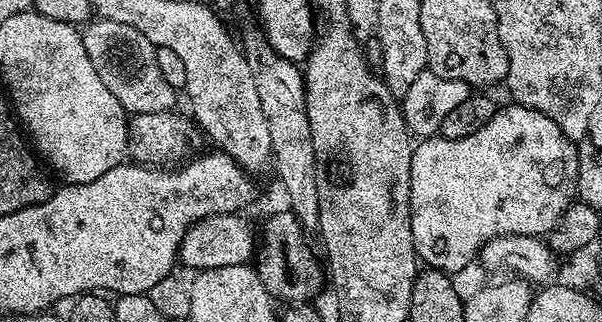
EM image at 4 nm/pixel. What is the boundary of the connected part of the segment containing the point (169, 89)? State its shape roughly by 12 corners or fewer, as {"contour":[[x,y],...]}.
{"contour":[[121,22],[82,29],[89,62],[129,114],[176,107],[156,47]]}

